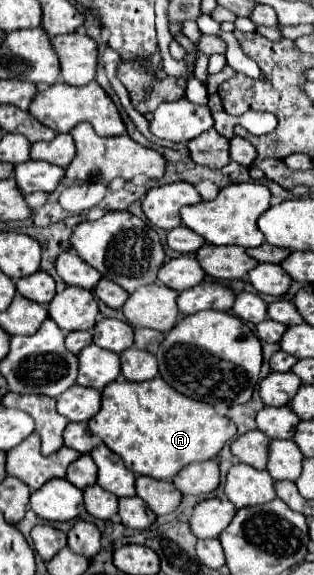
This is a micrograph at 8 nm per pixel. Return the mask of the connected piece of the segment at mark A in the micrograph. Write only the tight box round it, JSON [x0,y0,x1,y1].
[89,376,237,480]

